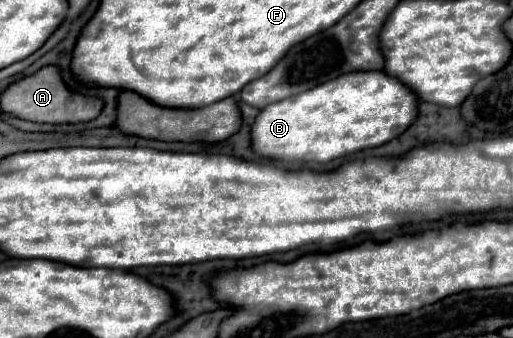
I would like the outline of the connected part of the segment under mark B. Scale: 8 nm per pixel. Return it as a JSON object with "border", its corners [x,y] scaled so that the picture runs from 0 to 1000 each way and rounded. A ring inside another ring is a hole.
{"border":[[[749,213],[667,219],[612,266],[519,314],[491,373],[491,444],[554,479],[643,479],[780,402],[811,355],[811,314],[807,278]]]}

